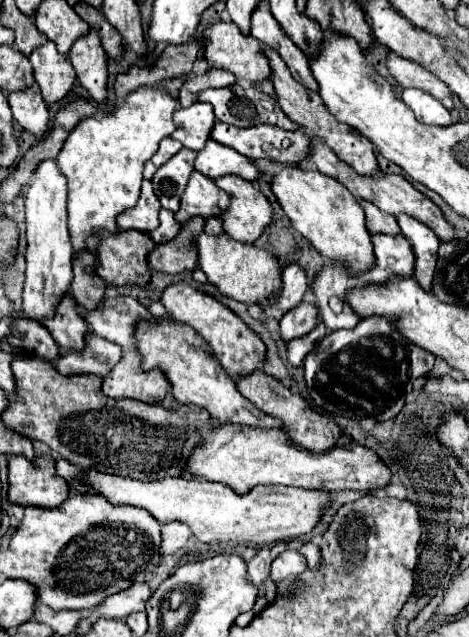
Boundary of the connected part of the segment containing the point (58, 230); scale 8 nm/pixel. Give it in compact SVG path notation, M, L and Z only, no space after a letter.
M45 160L33 172L31 184L25 190L25 210L27 210L27 278L23 290L23 318L47 320L53 318L61 296L69 290L73 280L71 270L71 240L67 230L67 180L57 170L53 160Z

